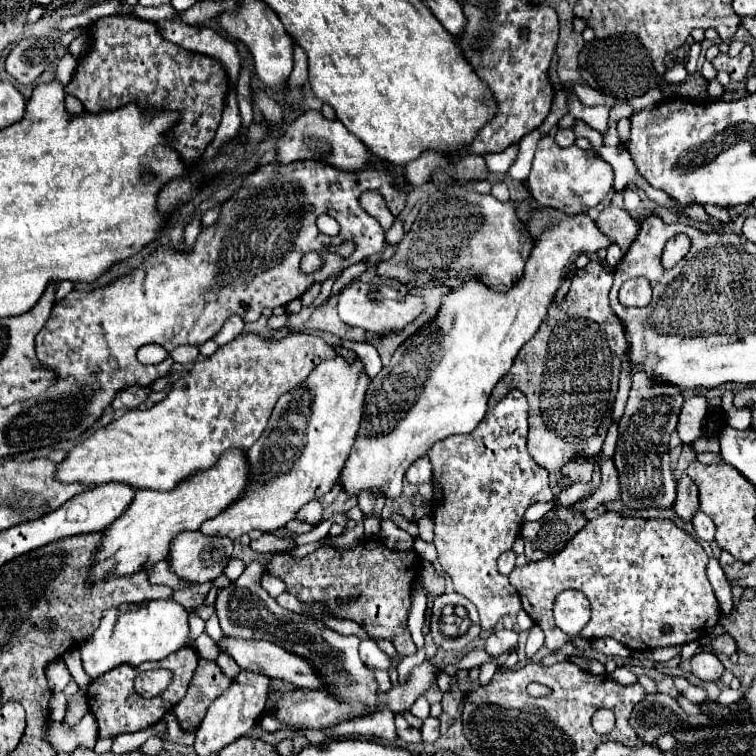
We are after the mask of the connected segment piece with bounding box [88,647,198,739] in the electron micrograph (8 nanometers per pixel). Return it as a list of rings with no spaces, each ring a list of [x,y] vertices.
[[[182,647],[182,651],[168,655],[162,663],[146,665],[150,669],[168,667],[174,671],[174,681],[170,683],[170,687],[154,699],[142,699],[134,691],[134,677],[144,667],[114,667],[114,671],[108,671],[106,675],[100,675],[98,679],[94,679],[88,685],[88,707],[90,707],[90,713],[94,715],[94,719],[98,723],[98,737],[108,739],[108,737],[114,737],[120,733],[136,733],[136,731],[142,731],[142,729],[158,723],[184,697],[196,665],[198,665],[198,653],[192,647]]]

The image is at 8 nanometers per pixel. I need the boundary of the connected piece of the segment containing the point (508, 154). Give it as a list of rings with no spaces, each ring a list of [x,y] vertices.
[[[510,145],[508,149],[504,149],[500,153],[486,153],[484,161],[486,161],[490,171],[502,171],[502,173],[506,173],[508,167],[512,165],[512,161],[516,159],[516,153],[518,153],[518,145]]]

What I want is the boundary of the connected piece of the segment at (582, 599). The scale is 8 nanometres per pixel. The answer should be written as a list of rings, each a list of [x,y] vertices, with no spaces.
[[[562,591],[555,599],[553,616],[557,627],[570,635],[576,647],[590,647],[590,641],[580,637],[580,631],[590,621],[590,603],[586,595],[582,595],[580,591]]]

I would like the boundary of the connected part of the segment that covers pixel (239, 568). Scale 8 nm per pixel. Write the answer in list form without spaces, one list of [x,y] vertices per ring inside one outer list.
[[[232,557],[224,569],[224,575],[230,579],[230,581],[236,581],[240,577],[240,573],[244,571],[244,561],[242,559],[236,559]]]

